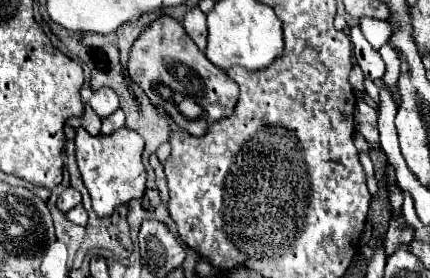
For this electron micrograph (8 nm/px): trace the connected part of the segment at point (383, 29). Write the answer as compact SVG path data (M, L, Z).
M369 17L362 18L359 26L368 43L370 43L374 49L380 49L382 45L386 45L396 28L396 25L388 23L388 21Z

